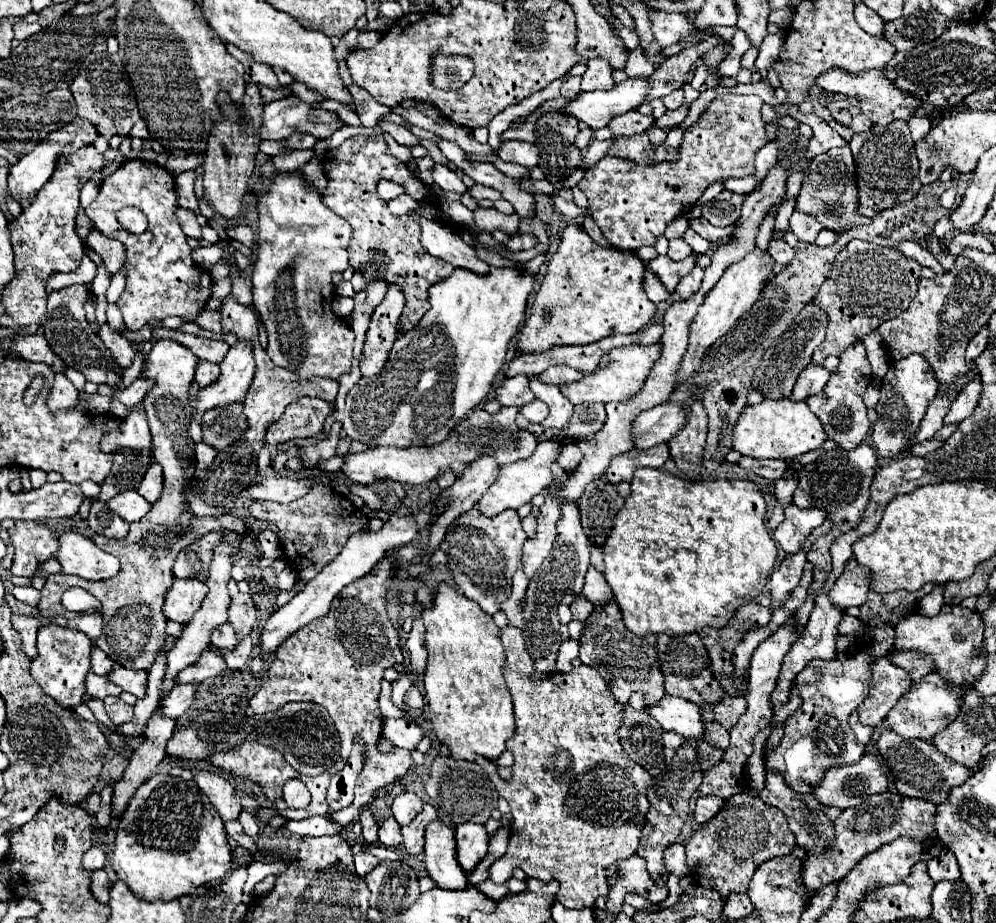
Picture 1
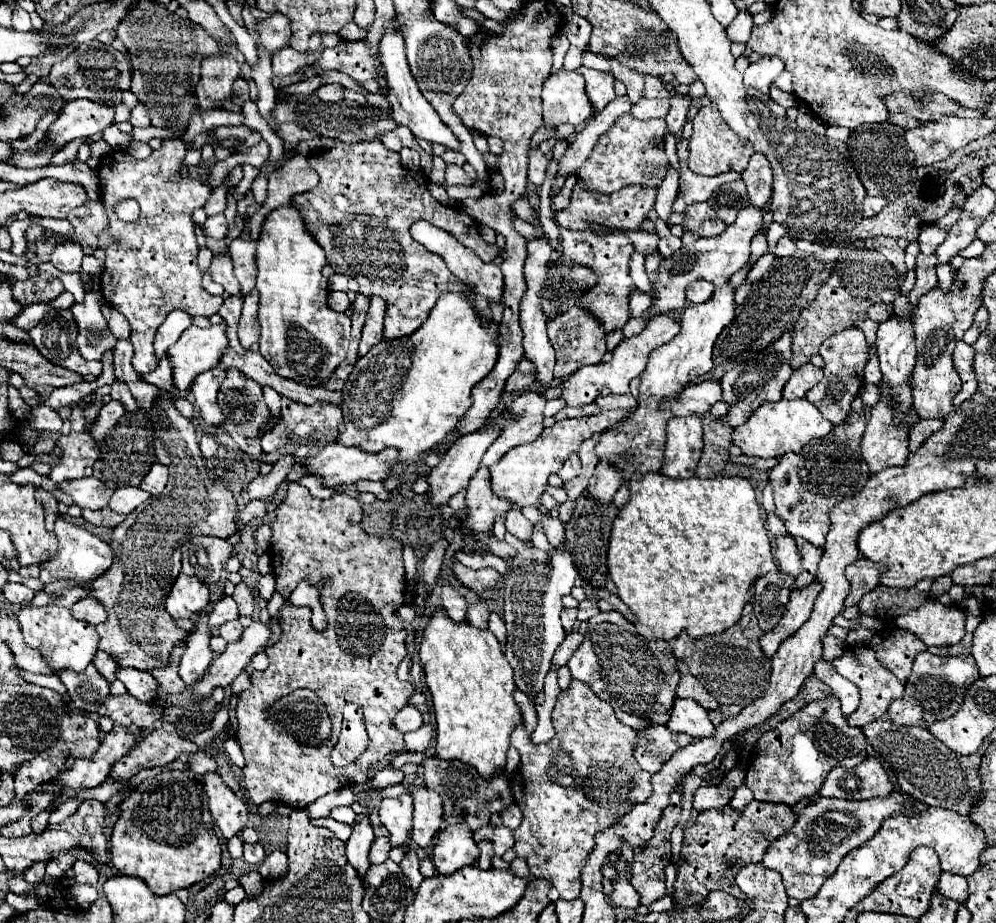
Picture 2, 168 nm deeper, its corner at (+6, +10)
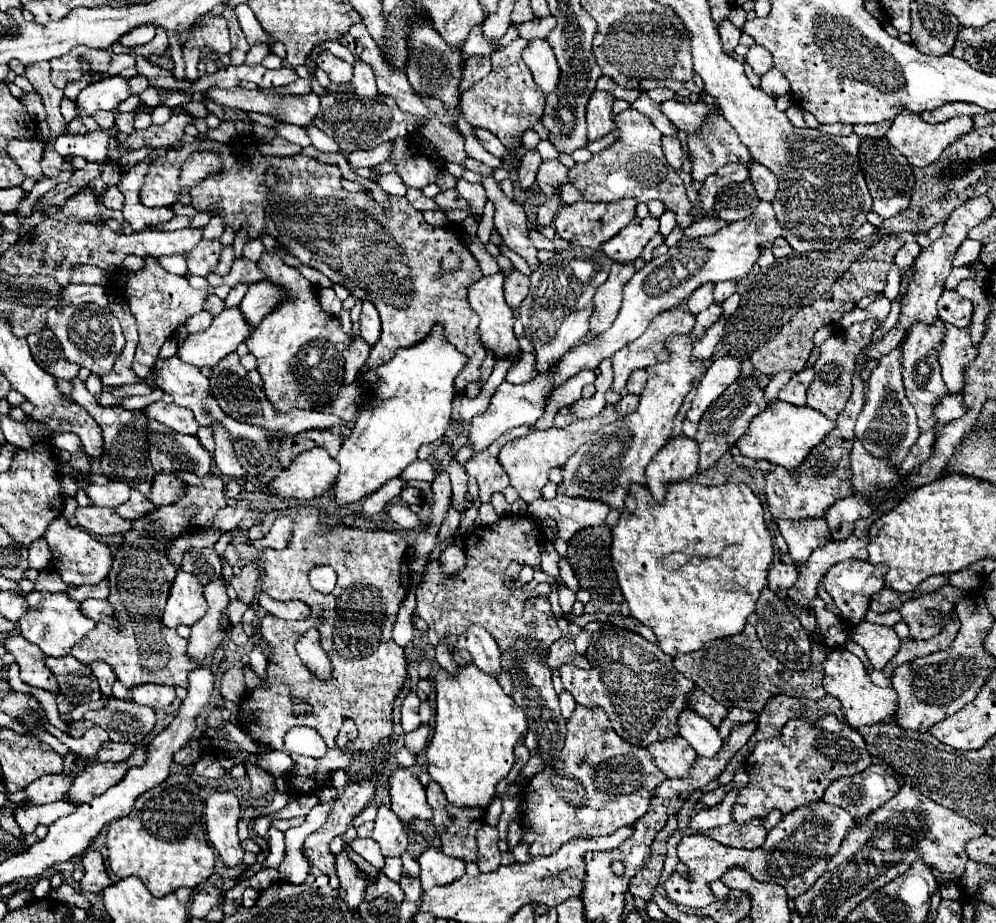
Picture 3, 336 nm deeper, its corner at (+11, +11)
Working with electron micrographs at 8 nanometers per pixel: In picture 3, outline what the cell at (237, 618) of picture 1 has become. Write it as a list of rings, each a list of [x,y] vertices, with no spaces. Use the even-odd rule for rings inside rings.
[[[255,561],[247,563],[241,567],[241,573],[235,575],[231,579],[231,585],[233,589],[237,591],[239,599],[245,601],[247,605],[257,597],[257,591],[259,591],[259,581],[261,581],[261,571],[259,571],[259,565]]]

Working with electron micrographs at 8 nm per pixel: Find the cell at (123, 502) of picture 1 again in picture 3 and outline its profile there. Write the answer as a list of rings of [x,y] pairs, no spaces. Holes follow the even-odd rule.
[[[133,489],[133,497],[125,505],[119,505],[115,511],[119,517],[123,517],[127,521],[135,521],[135,519],[149,515],[149,511],[155,511],[155,505],[151,501],[147,501],[141,493],[137,493],[137,489]]]

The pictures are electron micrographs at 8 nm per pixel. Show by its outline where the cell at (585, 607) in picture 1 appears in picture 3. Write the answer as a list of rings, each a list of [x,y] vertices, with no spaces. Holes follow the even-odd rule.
[[[561,639],[557,641],[557,645],[551,645],[549,649],[549,657],[547,657],[547,667],[551,671],[557,671],[561,665],[565,663],[575,663],[577,667],[583,667],[583,669],[589,669],[589,663],[585,657],[581,657],[577,651],[575,651],[575,645],[573,641],[569,639]]]

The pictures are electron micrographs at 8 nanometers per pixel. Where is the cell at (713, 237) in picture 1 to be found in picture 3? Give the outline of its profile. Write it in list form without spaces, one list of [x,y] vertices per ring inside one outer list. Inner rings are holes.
[[[753,161],[751,165],[751,177],[749,177],[757,189],[759,199],[773,201],[777,195],[777,175],[771,173],[767,167]]]

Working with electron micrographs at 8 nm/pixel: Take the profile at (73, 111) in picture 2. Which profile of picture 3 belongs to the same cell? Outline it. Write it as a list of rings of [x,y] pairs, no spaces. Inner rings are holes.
[[[107,77],[85,87],[77,99],[77,113],[85,111],[87,115],[97,113],[99,109],[113,111],[117,109],[131,93],[125,77]]]

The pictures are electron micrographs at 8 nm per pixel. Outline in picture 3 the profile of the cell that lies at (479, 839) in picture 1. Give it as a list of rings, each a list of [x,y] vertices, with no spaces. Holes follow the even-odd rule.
[[[427,847],[427,851],[419,857],[419,865],[419,881],[423,891],[435,885],[449,885],[451,881],[457,881],[465,875],[465,863],[441,853],[437,847]]]

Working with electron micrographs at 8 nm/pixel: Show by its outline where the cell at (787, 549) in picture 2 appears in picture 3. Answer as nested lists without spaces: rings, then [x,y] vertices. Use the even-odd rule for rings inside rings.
[[[777,563],[777,565],[773,565],[773,569],[769,569],[767,581],[769,581],[769,589],[773,593],[777,593],[781,597],[781,601],[785,601],[787,589],[797,581],[797,567]]]

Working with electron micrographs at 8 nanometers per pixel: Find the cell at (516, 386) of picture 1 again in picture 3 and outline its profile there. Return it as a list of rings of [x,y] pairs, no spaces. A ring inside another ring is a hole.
[[[523,353],[523,357],[507,371],[507,381],[509,383],[525,383],[537,375],[535,367],[535,353]]]

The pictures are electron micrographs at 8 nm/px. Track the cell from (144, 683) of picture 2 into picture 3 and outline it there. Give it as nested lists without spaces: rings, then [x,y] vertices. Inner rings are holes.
[[[137,685],[137,689],[131,689],[131,693],[137,705],[147,705],[153,709],[165,709],[175,699],[175,689],[165,685]]]

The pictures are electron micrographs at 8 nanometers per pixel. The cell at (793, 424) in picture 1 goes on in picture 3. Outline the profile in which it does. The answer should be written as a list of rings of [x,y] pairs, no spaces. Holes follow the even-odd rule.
[[[777,401],[751,421],[745,435],[737,441],[737,447],[745,457],[767,459],[773,465],[781,465],[787,471],[795,471],[805,463],[811,449],[817,447],[833,429],[835,429],[835,421],[825,419],[813,407],[807,407],[807,405],[797,407],[797,405]]]

